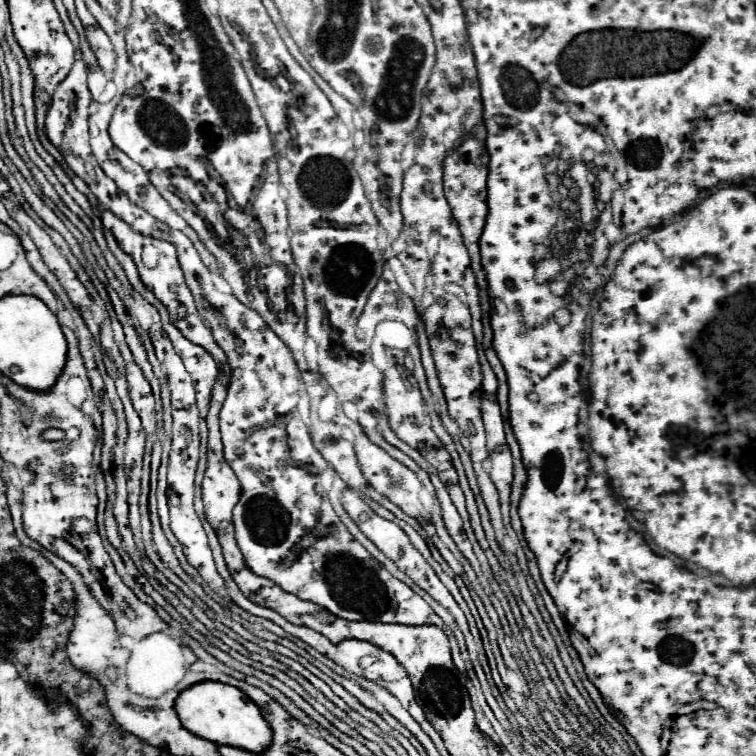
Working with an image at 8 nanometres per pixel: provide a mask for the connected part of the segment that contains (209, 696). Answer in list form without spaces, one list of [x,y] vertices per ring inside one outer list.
[[[203,681],[185,689],[177,699],[177,713],[187,731],[217,745],[231,745],[239,749],[247,749],[251,753],[261,753],[269,747],[273,731],[265,721],[261,709],[237,687]]]

